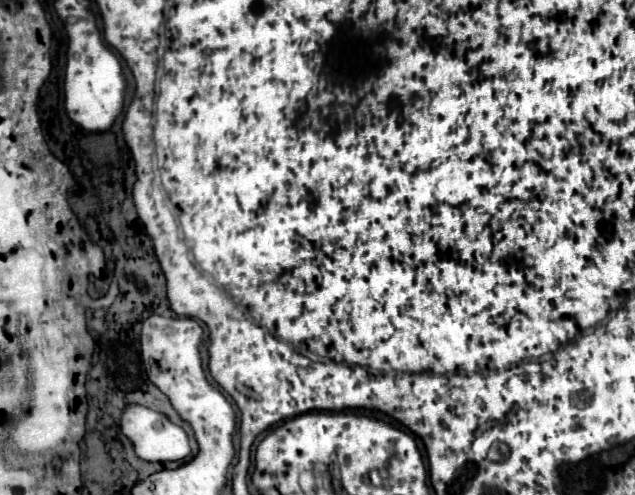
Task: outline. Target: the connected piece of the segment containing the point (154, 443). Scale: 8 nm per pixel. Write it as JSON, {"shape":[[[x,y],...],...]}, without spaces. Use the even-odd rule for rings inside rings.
{"shape":[[[128,404],[120,416],[120,430],[122,434],[134,444],[134,452],[138,458],[148,462],[170,462],[170,460],[182,460],[190,454],[190,444],[186,432],[172,424],[164,414],[150,410],[140,404]]]}

